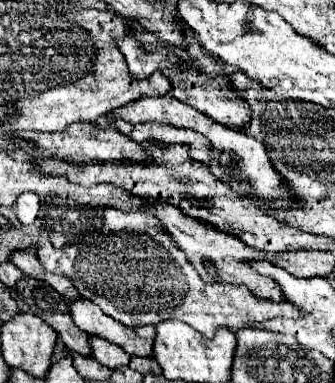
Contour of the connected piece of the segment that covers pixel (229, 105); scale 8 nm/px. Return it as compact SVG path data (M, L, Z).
M184 29L184 39L188 43L188 55L194 61L198 61L200 73L196 75L192 71L172 69L170 71L172 75L166 75L170 79L170 83L172 83L172 95L178 101L182 101L182 103L198 109L200 113L204 113L206 117L210 117L210 119L214 119L218 123L224 123L224 125L236 127L236 129L242 127L244 121L250 121L250 109L248 109L248 105L236 97L236 91L234 89L226 89L226 85L222 85L222 73L220 73L222 67L218 67L218 63L208 53L202 51L200 43L196 41L196 37L194 37L194 33L190 29Z

